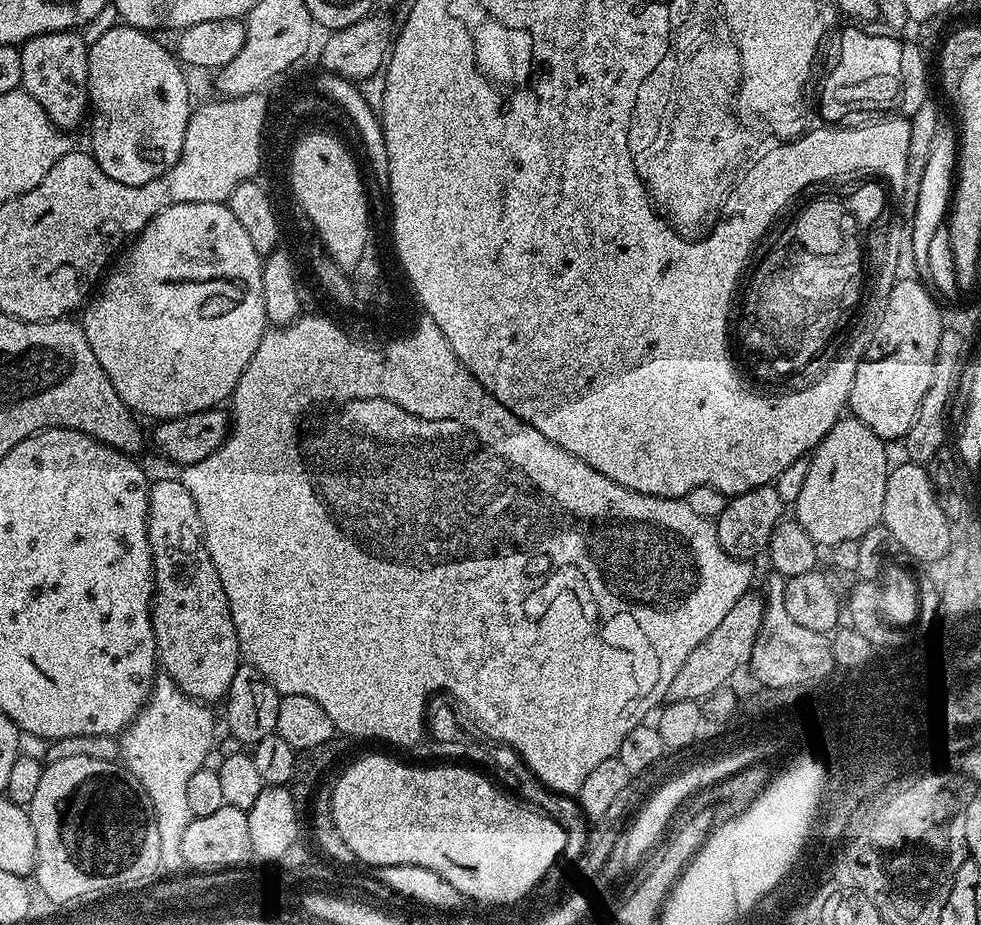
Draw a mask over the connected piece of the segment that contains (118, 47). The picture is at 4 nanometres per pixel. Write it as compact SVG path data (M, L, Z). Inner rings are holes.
M117 23L117 28L108 28L95 41L94 39L88 45L88 98L90 101L90 124L92 120L92 148L90 155L92 159L102 166L114 182L126 182L126 186L142 186L162 174L166 174L178 162L182 154L182 142L186 138L186 126L190 115L190 103L188 104L188 84L184 81L185 69L178 63L177 57L171 51L168 52L155 40L155 35L149 34L143 28L132 28L129 24Z

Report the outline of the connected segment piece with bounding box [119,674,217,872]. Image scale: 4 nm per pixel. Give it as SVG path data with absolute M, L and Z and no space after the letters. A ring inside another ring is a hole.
M167 674L157 675L152 692L144 703L144 709L132 719L131 724L124 729L120 740L122 763L131 772L132 777L146 790L152 800L152 809L158 822L158 842L162 846L161 865L172 872L185 867L182 858L182 838L186 835L186 826L193 817L189 805L189 795L186 794L190 778L196 771L209 763L208 751L213 751L214 737L217 735L216 724L212 721L212 712L207 703L194 700L187 696L182 689L177 688L175 682Z

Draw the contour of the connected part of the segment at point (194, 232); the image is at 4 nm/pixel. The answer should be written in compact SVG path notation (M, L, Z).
M186 202L185 204L175 204L158 213L131 241L127 251L111 265L110 271L103 277L98 291L87 301L86 307L83 309L85 312L82 327L86 334L86 342L90 342L90 350L94 350L94 358L98 358L98 362L102 366L102 370L106 370L114 390L118 390L122 402L128 405L133 413L139 414L141 417L153 416L153 421L156 422L177 420L195 412L205 412L207 408L223 405L231 397L246 366L250 366L250 358L254 358L254 350L258 350L258 342L264 337L268 324L264 309L264 291L262 290L263 269L262 253L254 250L254 242L250 242L250 234L246 234L242 222L238 222L238 218L234 218L227 203Z

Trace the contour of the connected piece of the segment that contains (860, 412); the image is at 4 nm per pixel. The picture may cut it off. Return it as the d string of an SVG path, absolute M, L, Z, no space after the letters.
M919 279L897 280L892 285L882 318L876 323L876 329L868 341L868 349L858 362L858 374L854 374L854 386L850 390L847 411L867 428L874 430L876 437L885 442L899 441L908 435L922 406L922 398L926 398L926 390L930 390L932 386L938 338L942 338L945 327L942 308L936 305L935 298L928 291Z

